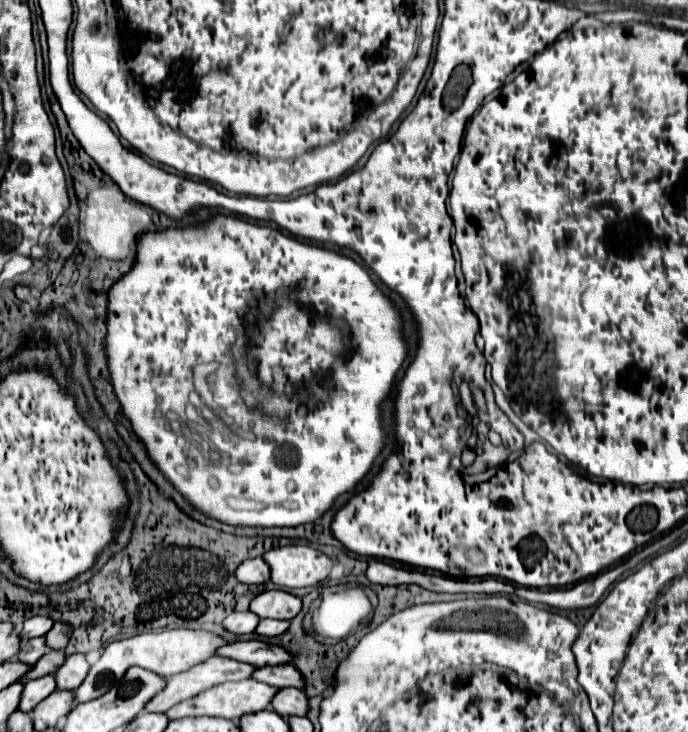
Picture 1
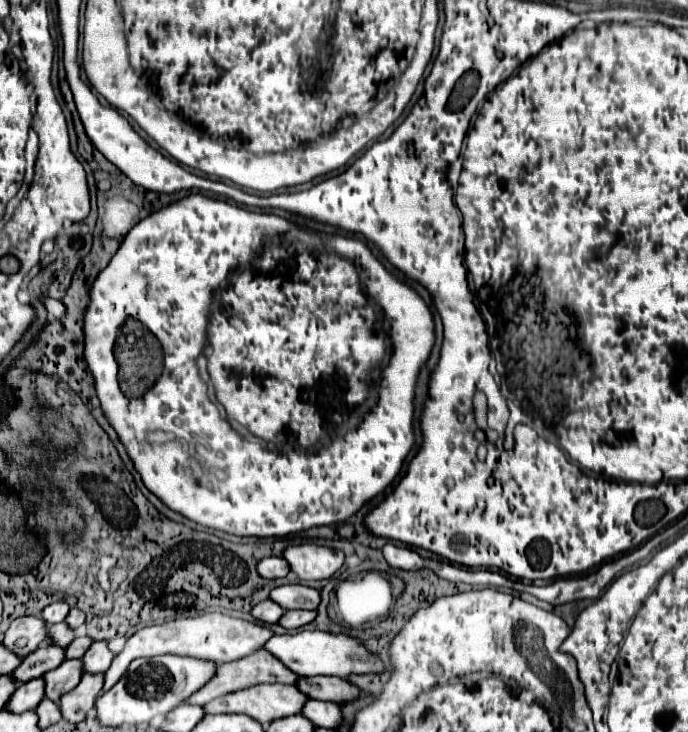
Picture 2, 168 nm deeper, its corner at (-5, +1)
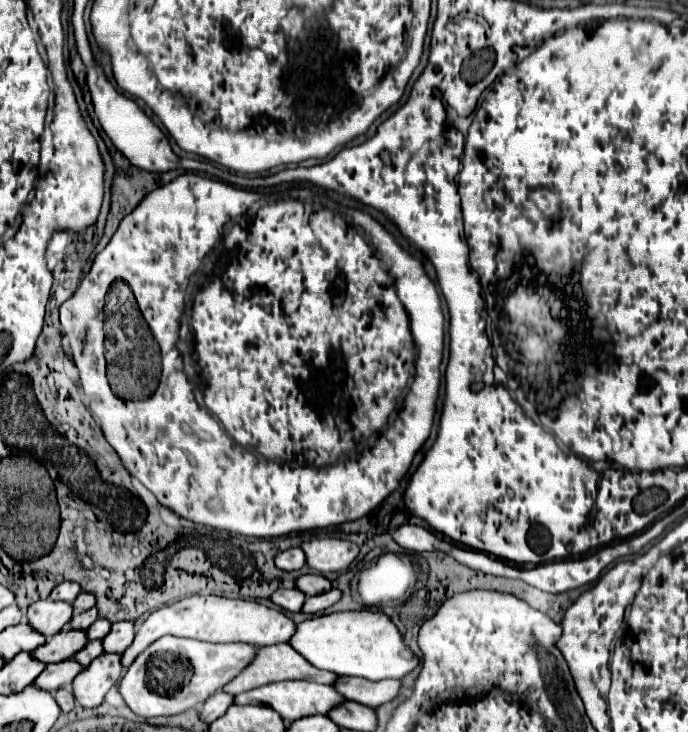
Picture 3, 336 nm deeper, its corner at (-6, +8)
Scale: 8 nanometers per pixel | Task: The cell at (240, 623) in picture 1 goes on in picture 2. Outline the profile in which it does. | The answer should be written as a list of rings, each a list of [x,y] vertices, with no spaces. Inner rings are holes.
[[[267,599],[267,601],[257,603],[251,609],[251,615],[253,615],[253,619],[263,621],[263,623],[277,623],[277,619],[283,615],[283,609],[277,607],[277,603],[273,603],[273,601]]]

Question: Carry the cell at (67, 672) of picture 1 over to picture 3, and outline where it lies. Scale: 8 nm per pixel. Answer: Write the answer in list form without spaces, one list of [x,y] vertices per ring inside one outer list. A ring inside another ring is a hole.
[[[116,622],[112,624],[110,634],[104,638],[106,652],[124,652],[134,642],[136,630],[132,622]]]

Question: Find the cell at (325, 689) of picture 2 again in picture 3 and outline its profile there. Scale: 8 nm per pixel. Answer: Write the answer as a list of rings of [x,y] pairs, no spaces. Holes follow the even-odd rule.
[[[342,676],[338,678],[338,684],[334,684],[342,696],[346,696],[348,700],[378,708],[386,702],[392,702],[394,698],[400,696],[402,690],[402,682],[400,680],[380,680],[380,682],[372,682],[372,680],[364,680],[364,678],[348,678]]]

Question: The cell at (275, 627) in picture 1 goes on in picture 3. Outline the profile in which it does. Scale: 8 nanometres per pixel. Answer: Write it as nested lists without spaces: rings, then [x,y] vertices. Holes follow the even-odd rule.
[[[332,588],[330,592],[324,592],[324,594],[318,594],[318,596],[312,596],[312,598],[306,598],[306,604],[304,604],[302,612],[306,612],[306,614],[322,612],[322,610],[330,608],[332,604],[336,604],[340,598],[342,598],[342,592],[340,592],[338,588]]]

